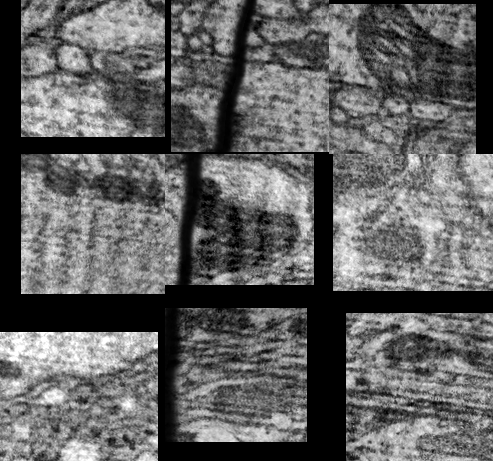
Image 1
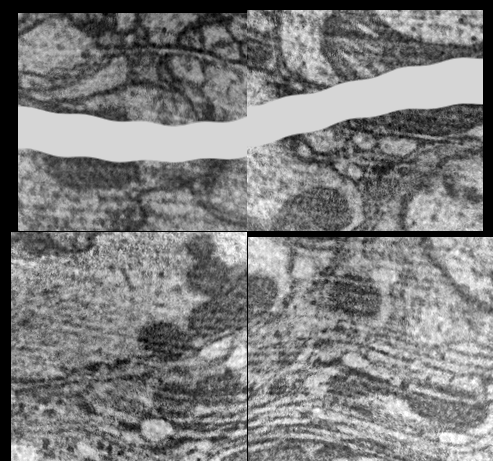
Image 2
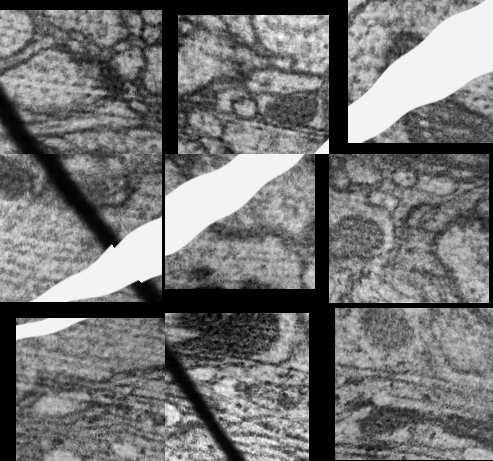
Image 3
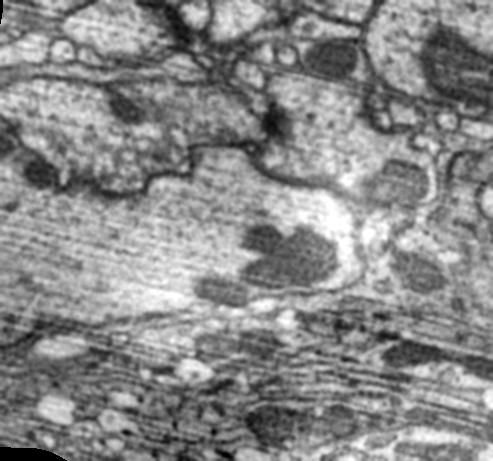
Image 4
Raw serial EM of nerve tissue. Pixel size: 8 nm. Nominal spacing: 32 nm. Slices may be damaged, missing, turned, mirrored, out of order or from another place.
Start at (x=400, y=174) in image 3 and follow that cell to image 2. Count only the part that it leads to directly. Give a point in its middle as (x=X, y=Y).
(x=365, y=141)

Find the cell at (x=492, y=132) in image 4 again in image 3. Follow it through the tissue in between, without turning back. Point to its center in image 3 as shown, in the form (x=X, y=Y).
(x=432, y=184)

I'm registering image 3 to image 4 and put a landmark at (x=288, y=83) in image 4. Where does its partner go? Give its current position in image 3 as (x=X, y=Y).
(x=246, y=131)

